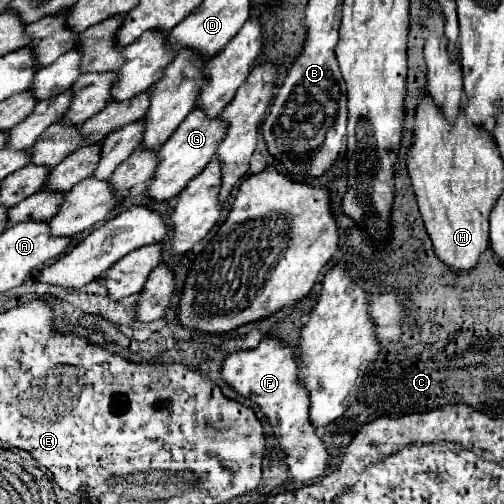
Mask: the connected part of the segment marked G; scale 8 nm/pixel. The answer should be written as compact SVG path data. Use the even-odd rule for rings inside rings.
M193 109L185 121L175 129L175 133L169 137L169 141L157 151L159 163L157 169L147 183L147 197L153 201L169 201L171 197L179 195L181 189L195 177L199 175L205 165L211 161L211 157L217 151L217 145L225 137L225 123L219 119L209 119L201 109Z

